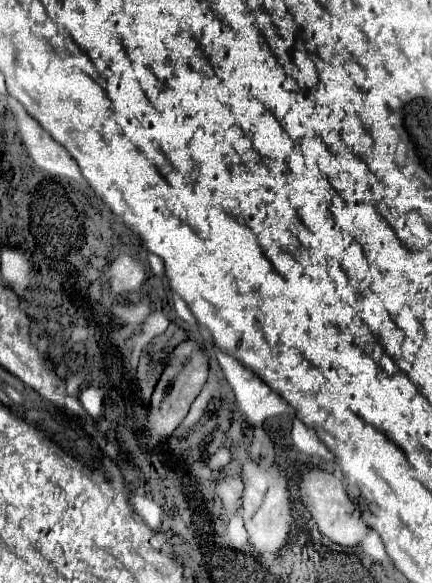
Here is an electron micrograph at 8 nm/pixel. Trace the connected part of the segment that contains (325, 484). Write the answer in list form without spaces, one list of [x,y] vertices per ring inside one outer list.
[[[302,468],[302,480],[300,480],[300,498],[304,506],[310,510],[312,518],[316,520],[322,534],[326,534],[332,542],[342,546],[356,546],[364,540],[364,536],[370,532],[370,526],[362,520],[360,510],[354,506],[354,502],[348,498],[346,486],[332,474],[316,468]]]

